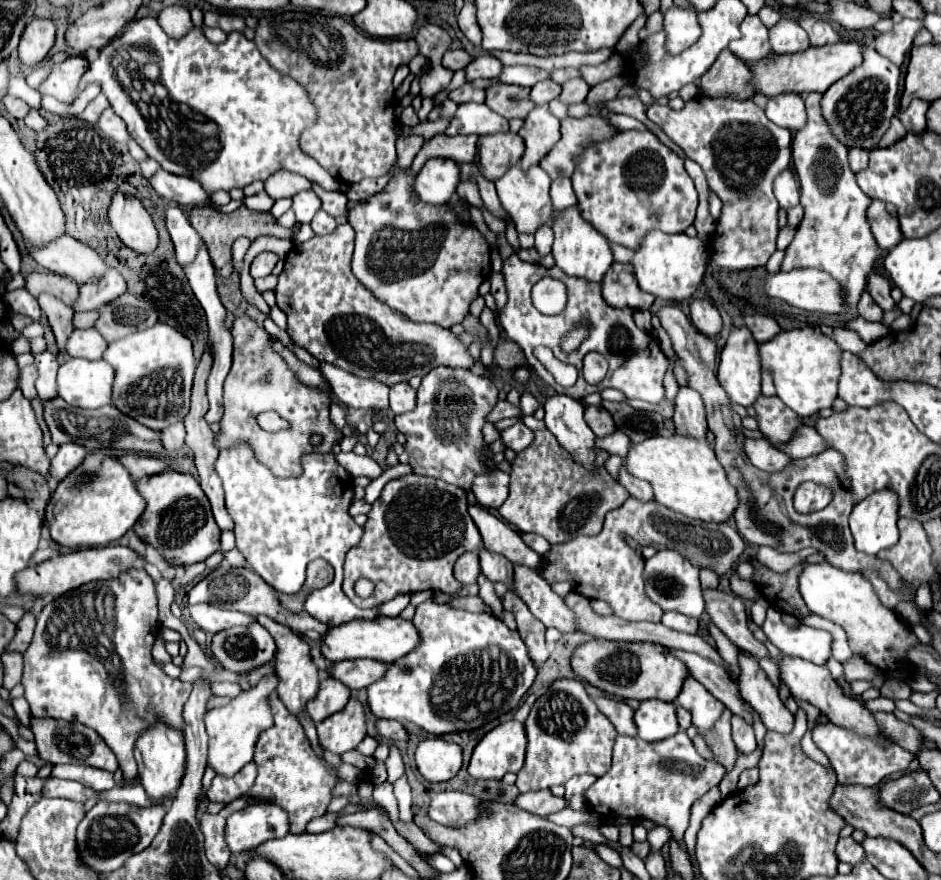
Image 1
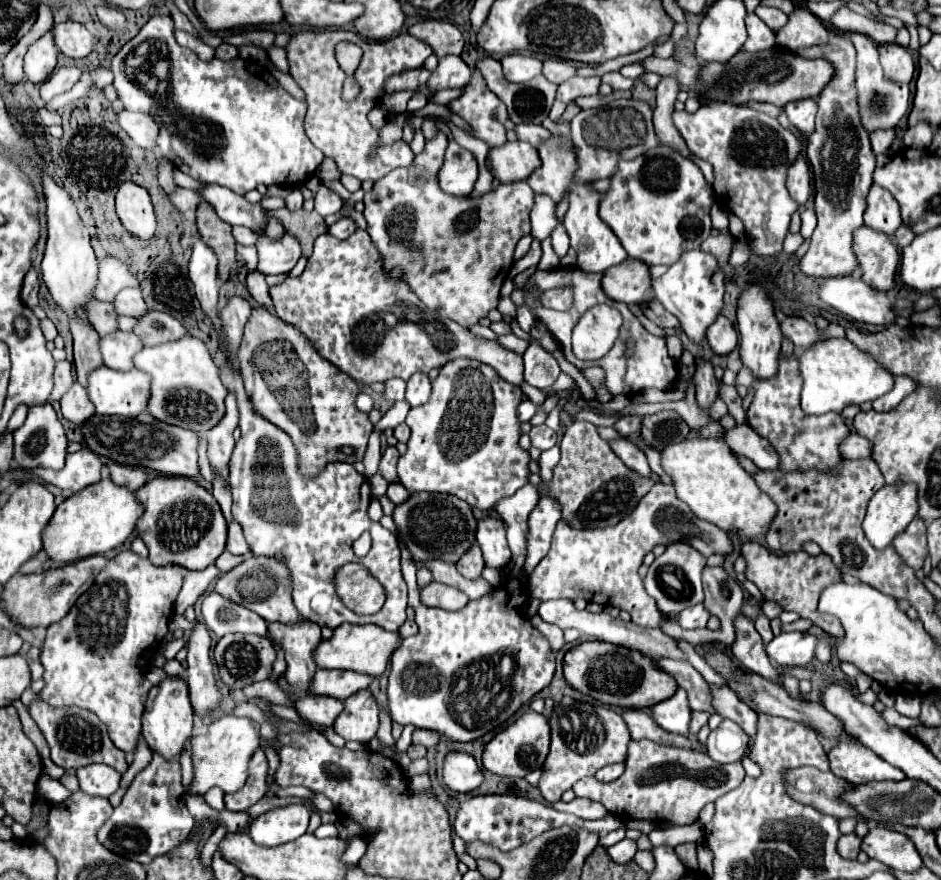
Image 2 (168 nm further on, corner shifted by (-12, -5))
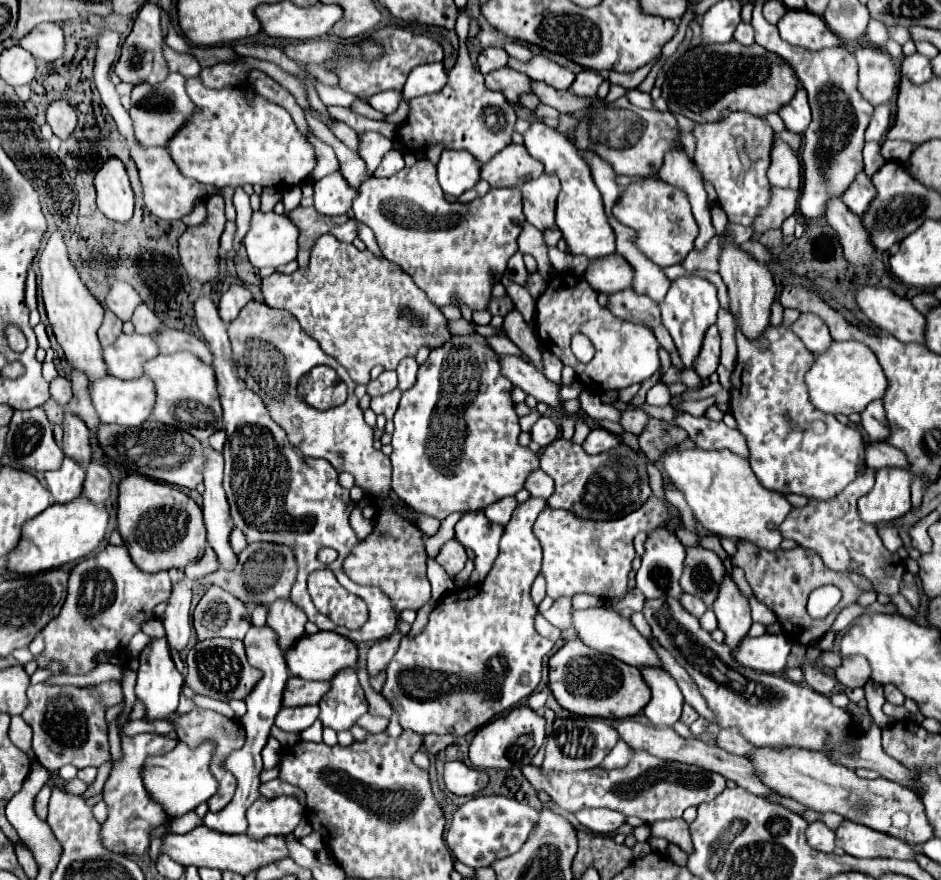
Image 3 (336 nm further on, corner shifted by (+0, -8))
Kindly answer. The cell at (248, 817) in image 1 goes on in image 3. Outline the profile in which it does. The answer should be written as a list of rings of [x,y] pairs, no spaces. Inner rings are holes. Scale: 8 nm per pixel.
[[[260,797],[246,813],[246,835],[254,841],[262,841],[270,835],[290,835],[302,817],[302,807],[296,797]]]

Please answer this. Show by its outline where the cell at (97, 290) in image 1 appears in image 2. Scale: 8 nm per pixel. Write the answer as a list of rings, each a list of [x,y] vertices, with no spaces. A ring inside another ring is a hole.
[[[122,290],[116,300],[114,300],[114,306],[116,306],[116,312],[118,314],[124,314],[124,316],[134,316],[134,318],[140,318],[144,314],[148,314],[148,304],[144,302],[140,290]]]

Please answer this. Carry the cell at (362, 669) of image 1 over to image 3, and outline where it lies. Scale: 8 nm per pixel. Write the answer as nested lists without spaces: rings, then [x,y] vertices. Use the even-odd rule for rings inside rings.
[[[290,677],[288,689],[284,689],[284,707],[318,705],[328,691],[330,691],[328,681],[306,681],[300,677]]]

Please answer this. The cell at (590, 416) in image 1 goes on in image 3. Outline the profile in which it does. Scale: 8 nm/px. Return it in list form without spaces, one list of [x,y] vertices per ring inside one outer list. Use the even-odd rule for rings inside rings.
[[[626,409],[622,411],[622,417],[620,417],[622,429],[632,435],[640,435],[646,421],[648,421],[648,413],[644,409]]]

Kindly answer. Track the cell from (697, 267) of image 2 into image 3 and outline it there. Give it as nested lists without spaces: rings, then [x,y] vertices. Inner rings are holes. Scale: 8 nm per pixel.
[[[682,275],[670,283],[666,297],[658,305],[662,313],[662,323],[668,329],[670,337],[674,339],[684,367],[694,369],[694,361],[700,355],[704,333],[716,321],[716,313],[720,309],[716,287],[698,275]]]

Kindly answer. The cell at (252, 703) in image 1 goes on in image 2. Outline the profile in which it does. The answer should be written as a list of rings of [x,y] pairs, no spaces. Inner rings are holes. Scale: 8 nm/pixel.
[[[234,714],[222,716],[208,726],[206,734],[198,734],[190,738],[192,748],[192,766],[194,778],[188,786],[188,794],[204,796],[210,788],[218,786],[224,792],[236,792],[246,784],[248,778],[248,762],[252,752],[258,748],[258,732],[250,724],[248,718],[238,718]]]

